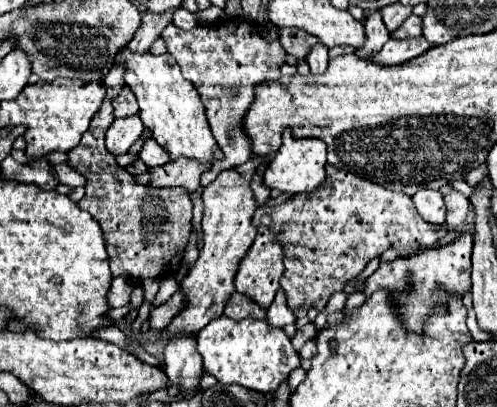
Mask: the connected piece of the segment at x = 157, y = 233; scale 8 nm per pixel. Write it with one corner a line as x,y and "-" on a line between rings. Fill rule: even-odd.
113,66
105,78
107,98
103,100
101,110
91,120
87,134
83,134
79,146
69,150
69,166
81,172
87,178
85,198
79,202
79,208
87,210
105,232
109,266
113,276
129,276
133,282
145,278
171,278
179,272
185,244
191,230
191,198
187,190
179,188
153,188
141,186
133,176
117,164
117,158
105,148
105,132
111,126
113,110
111,100
123,90
123,70

